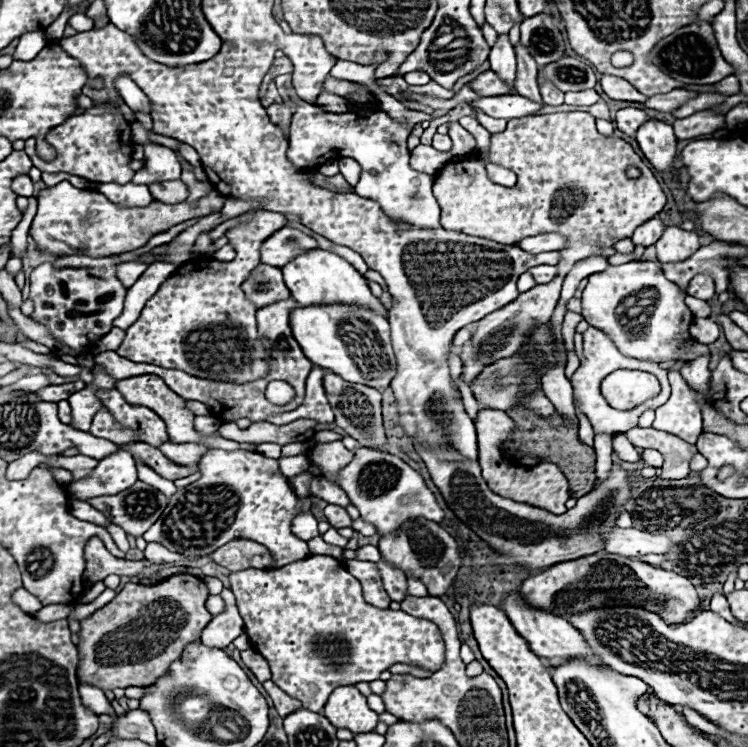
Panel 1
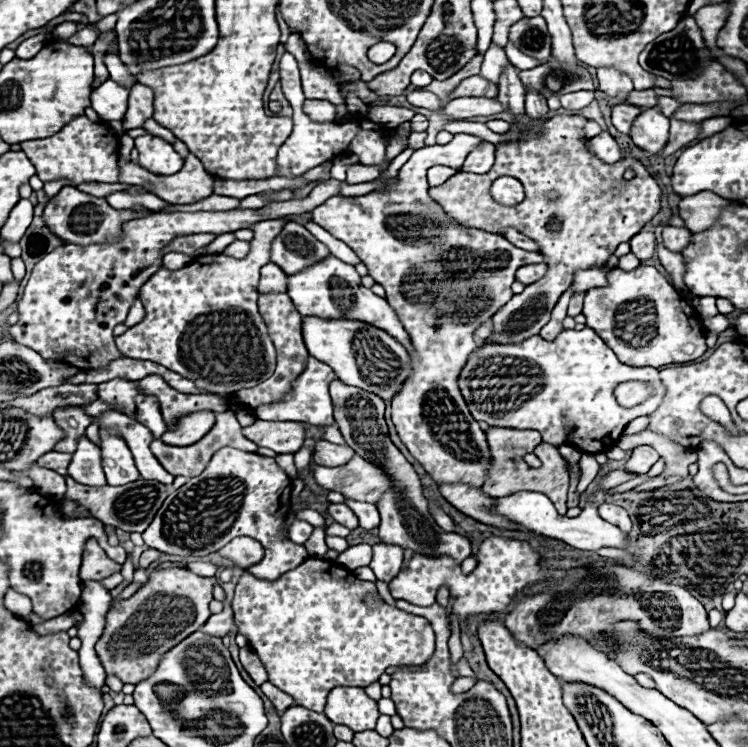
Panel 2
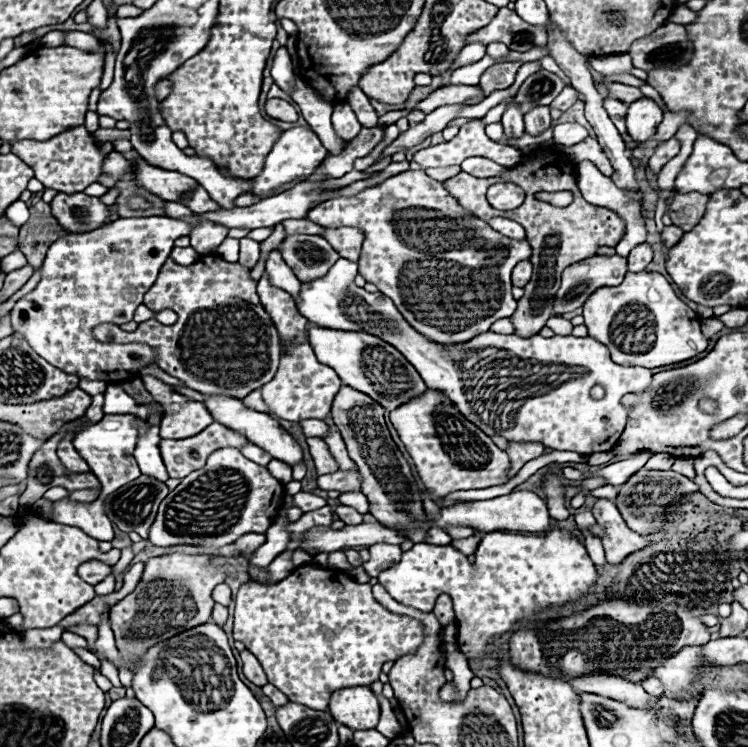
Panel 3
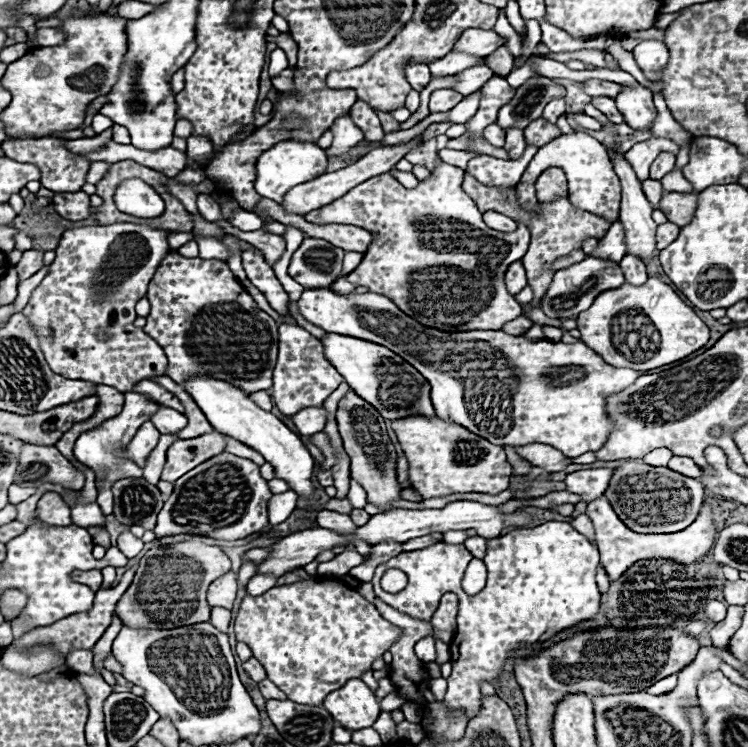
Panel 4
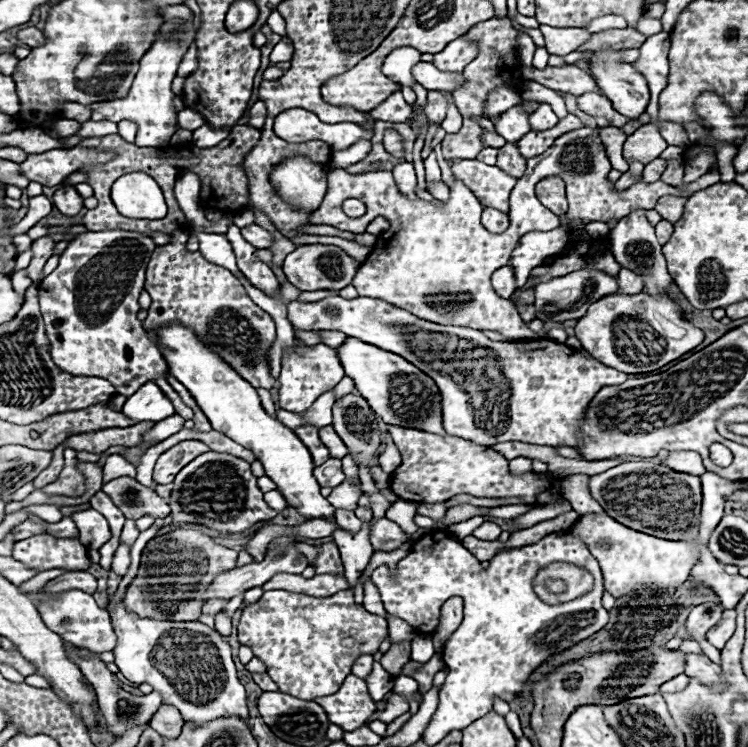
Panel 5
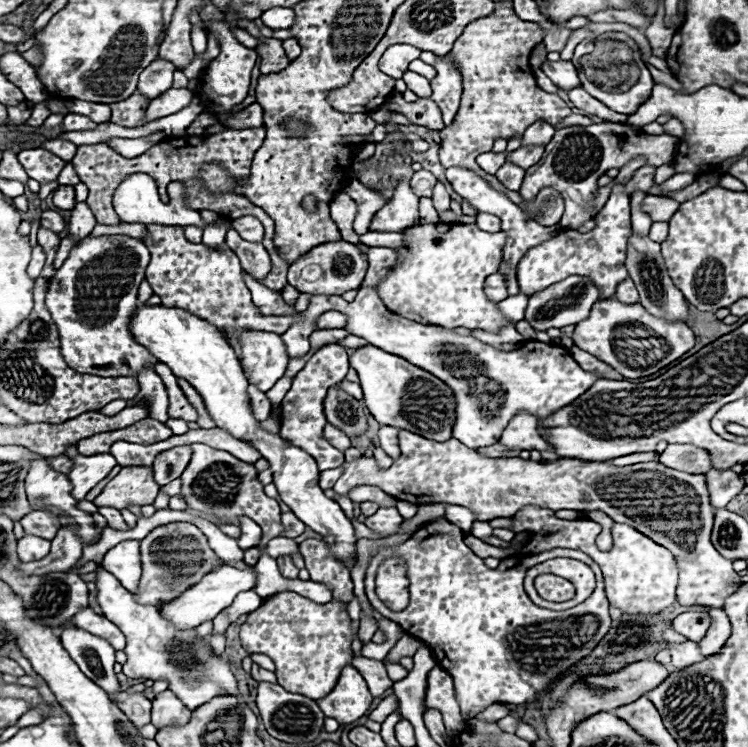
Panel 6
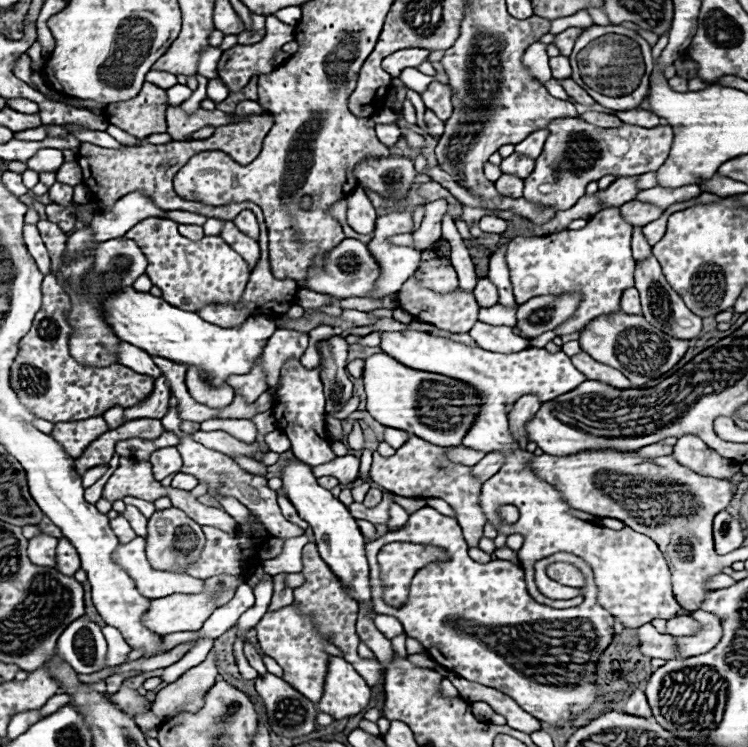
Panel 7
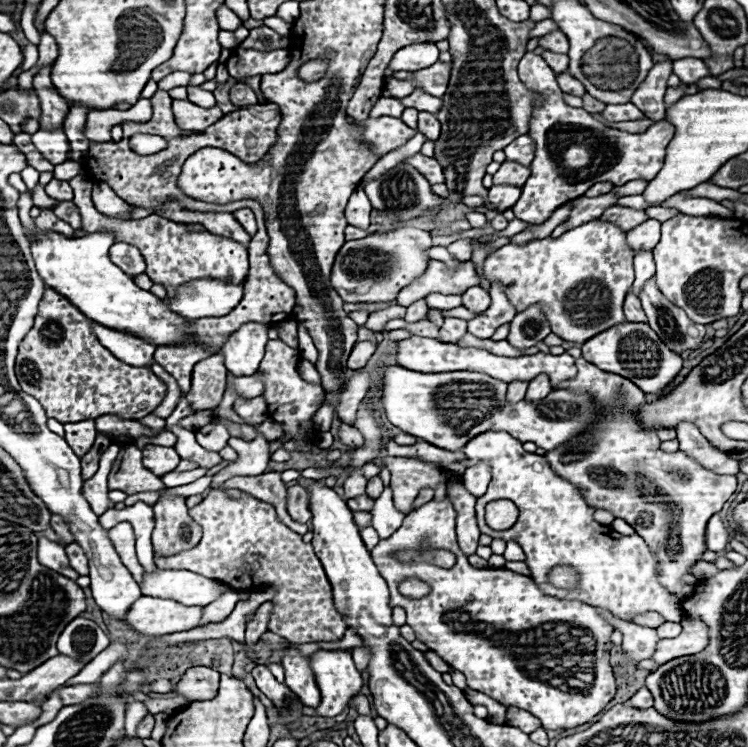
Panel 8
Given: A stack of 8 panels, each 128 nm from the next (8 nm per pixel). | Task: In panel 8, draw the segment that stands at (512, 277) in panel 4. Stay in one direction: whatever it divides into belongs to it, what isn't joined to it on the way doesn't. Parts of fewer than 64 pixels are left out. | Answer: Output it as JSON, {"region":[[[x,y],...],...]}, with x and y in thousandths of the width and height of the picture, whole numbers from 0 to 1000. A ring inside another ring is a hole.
{"region":[[[634,383],[634,386],[626,386],[620,394],[618,394],[618,410],[626,412],[628,418],[647,418],[652,410],[655,410],[655,394],[650,388],[644,388],[642,383]]]}

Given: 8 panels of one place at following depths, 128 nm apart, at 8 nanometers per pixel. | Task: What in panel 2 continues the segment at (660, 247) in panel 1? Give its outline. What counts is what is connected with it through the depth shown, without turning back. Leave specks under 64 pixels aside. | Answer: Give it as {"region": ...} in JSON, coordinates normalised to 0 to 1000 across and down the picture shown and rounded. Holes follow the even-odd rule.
{"region":[[[888,303],[888,311],[885,311],[888,329],[898,337],[909,337],[912,332],[917,332],[922,327],[922,316],[925,311],[920,311],[917,305],[901,305],[901,303]]]}

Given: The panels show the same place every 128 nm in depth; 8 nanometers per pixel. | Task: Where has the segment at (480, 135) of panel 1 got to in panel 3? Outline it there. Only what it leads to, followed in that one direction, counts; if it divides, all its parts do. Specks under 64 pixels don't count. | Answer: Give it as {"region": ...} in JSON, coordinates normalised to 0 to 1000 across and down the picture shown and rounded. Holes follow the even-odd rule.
{"region":[[[631,209],[618,217],[618,228],[631,236],[639,236],[639,238],[655,238],[655,236],[668,236],[676,228],[676,222],[668,222],[644,209]]]}

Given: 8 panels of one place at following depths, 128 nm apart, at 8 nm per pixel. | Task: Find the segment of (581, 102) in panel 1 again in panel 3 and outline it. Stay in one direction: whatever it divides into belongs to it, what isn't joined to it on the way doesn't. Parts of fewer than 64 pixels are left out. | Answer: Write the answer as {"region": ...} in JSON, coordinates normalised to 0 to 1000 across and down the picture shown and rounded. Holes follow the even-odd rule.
{"region":[[[754,118],[749,123],[749,129],[741,131],[741,137],[735,139],[735,145],[743,145],[743,147],[754,150],[754,147],[759,147],[767,139],[767,134],[770,134],[770,123],[765,118]]]}

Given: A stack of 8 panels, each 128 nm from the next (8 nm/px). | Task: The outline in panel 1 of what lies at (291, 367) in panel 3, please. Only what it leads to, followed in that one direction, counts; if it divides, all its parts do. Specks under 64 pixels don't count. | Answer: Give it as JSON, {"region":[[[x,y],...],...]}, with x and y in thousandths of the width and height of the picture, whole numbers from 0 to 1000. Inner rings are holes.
{"region":[[[420,490],[412,509],[409,509],[409,527],[406,527],[406,538],[390,549],[360,558],[360,565],[368,569],[380,569],[401,560],[414,560],[422,562],[425,568],[444,568],[447,565],[447,554],[444,546],[436,535],[436,525],[430,517],[436,495],[428,490]]]}

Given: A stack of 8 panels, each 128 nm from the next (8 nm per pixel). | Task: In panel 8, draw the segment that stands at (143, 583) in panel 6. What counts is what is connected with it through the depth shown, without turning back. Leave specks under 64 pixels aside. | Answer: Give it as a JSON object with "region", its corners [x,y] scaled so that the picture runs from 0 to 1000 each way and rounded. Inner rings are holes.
{"region":[[[217,661],[214,669],[206,675],[206,696],[209,696],[209,707],[203,712],[203,728],[206,728],[206,736],[211,742],[227,744],[233,739],[254,736],[270,720],[270,707],[259,696],[254,696],[254,691],[251,691],[249,664],[222,664],[222,661]]]}

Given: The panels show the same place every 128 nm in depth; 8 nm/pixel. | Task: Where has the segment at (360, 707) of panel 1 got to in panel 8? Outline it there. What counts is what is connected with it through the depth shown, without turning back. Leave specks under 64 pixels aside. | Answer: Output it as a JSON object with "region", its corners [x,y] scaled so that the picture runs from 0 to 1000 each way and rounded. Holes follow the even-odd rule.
{"region":[[[422,870],[414,894],[430,929],[422,959],[452,959],[484,921],[484,905],[473,892],[471,870]]]}

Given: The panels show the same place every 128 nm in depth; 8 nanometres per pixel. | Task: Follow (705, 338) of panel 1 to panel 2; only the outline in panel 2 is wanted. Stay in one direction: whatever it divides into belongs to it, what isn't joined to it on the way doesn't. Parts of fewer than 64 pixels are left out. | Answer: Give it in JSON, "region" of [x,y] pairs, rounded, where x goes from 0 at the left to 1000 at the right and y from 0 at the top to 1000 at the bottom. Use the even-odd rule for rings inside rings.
{"region":[[[957,420],[957,423],[947,426],[947,428],[939,428],[939,439],[941,442],[949,442],[949,444],[968,444],[976,436],[979,436],[979,431],[968,420]]]}

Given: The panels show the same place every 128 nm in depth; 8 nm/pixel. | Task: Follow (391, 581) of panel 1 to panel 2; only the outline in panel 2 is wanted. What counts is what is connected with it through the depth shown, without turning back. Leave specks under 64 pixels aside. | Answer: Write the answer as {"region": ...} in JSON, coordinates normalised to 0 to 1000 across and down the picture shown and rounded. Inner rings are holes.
{"region":[[[500,728],[497,736],[500,736],[500,744],[497,744],[495,760],[500,763],[505,776],[521,779],[537,760],[540,736],[524,728]]]}

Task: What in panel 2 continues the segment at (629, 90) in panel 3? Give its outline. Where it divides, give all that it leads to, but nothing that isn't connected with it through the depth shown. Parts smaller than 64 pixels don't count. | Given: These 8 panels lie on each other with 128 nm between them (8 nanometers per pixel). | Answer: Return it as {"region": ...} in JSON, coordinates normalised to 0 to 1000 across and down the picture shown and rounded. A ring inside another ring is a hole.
{"region":[[[845,120],[840,129],[837,129],[840,139],[848,139],[848,142],[858,142],[858,145],[874,145],[877,142],[877,123],[874,120]]]}

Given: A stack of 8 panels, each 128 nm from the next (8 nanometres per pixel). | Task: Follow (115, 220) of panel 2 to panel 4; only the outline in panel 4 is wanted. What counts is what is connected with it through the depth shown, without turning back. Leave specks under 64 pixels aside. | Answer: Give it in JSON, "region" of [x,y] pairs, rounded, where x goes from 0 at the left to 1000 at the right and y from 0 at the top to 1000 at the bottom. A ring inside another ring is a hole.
{"region":[[[80,257],[80,260],[72,260],[72,281],[88,292],[88,295],[112,295],[123,286],[120,281],[120,265],[118,260],[112,257]]]}

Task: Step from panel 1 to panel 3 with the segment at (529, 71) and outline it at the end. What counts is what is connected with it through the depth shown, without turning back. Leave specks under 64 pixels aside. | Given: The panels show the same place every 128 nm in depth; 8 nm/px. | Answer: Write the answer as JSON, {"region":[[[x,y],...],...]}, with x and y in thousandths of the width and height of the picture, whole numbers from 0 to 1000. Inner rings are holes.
{"region":[[[719,142],[719,145],[709,147],[701,155],[701,163],[703,163],[703,177],[706,179],[711,179],[711,182],[725,179],[727,174],[733,174],[738,169],[738,158],[735,158],[733,142]]]}

